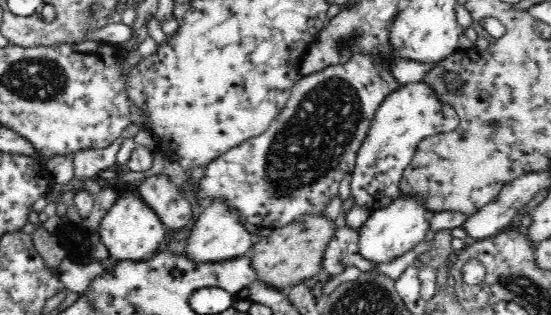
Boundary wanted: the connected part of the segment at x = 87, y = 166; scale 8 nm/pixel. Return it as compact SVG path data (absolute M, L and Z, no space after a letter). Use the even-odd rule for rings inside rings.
M123 137L117 138L105 148L80 148L73 155L74 178L96 178L97 174L115 165L116 154L123 144Z

